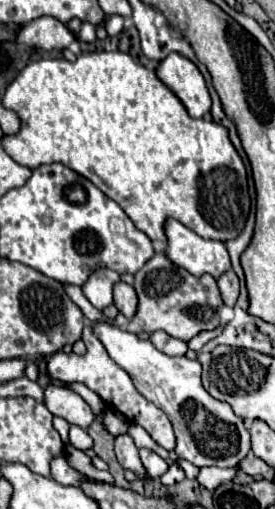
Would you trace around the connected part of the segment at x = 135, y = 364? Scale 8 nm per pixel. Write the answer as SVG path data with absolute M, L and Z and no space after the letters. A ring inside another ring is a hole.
M93 324L95 334L107 348L109 356L131 376L135 388L157 408L161 408L171 420L177 436L175 452L179 458L189 460L195 466L219 466L229 468L237 466L247 452L249 432L243 426L243 420L237 418L227 402L219 402L201 384L201 364L199 360L189 360L187 356L171 358L161 354L151 342L139 340L135 334L119 330L111 324Z

